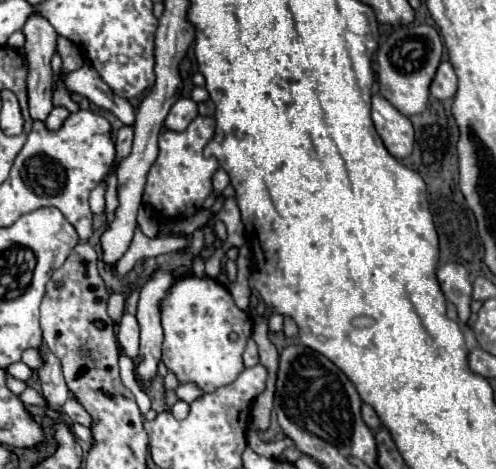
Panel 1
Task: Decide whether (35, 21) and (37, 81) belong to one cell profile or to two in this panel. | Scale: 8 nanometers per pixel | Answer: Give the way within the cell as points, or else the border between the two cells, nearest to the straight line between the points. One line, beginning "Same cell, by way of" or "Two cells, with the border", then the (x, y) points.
Same cell, by way of (37, 50)

